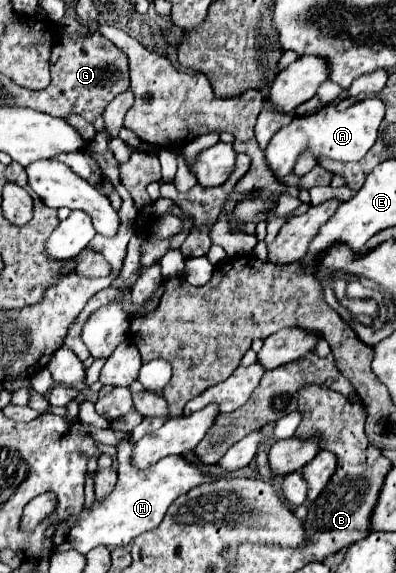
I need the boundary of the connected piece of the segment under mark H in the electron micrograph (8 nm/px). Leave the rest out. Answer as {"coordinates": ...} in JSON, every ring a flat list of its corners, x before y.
{"coordinates":[[122,439,122,443,117,446,117,462,118,483,114,491,106,501,94,503,92,511,82,511,78,517,72,517,58,527,54,535,56,553,76,549,86,555,96,545,106,545,110,549,124,547,138,535,158,527,168,507,180,495,186,495,192,487,214,479,200,469,200,463,188,461,184,455,170,455,144,471,136,471,136,467,132,467,132,443,128,439]]}

